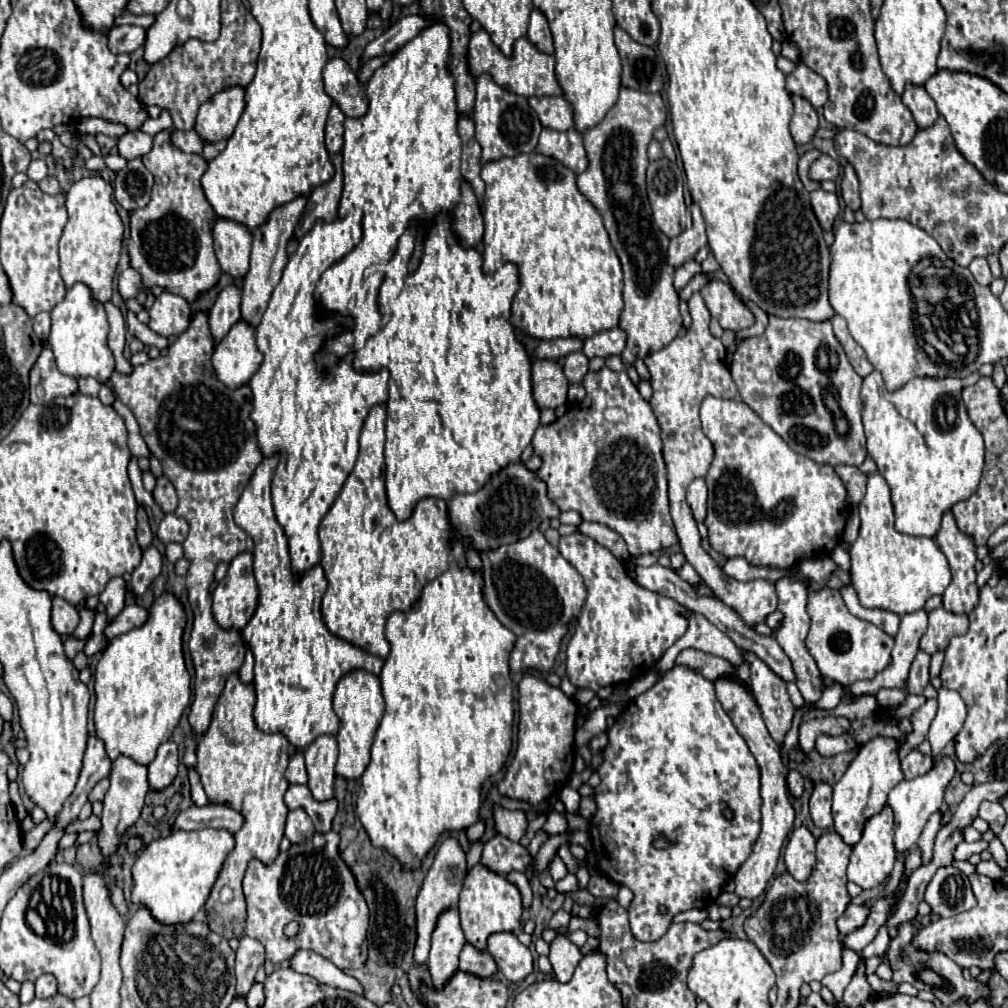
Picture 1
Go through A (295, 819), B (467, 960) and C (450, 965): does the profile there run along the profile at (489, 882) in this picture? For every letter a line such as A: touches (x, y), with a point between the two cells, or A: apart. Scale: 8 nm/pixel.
A: apart
B: touches (475, 946)
C: touches (461, 924)

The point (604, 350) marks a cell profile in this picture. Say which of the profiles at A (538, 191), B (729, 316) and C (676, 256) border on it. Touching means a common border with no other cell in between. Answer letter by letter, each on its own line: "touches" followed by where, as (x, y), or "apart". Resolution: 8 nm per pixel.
A: touches (600, 331)
B: apart
C: apart

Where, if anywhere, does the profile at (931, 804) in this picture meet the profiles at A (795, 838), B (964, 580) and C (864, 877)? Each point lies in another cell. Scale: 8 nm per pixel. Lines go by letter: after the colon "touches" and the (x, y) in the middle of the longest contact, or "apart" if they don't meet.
A: apart
B: apart
C: touches (894, 825)

